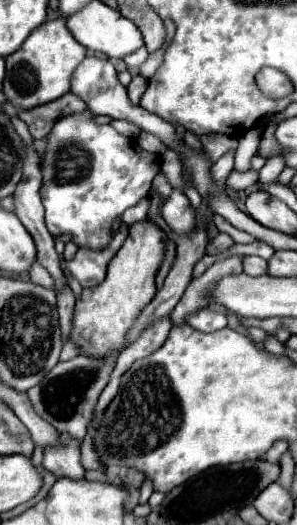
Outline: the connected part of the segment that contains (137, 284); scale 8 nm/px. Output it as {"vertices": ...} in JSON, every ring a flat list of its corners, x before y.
{"vertices":[[148,219,128,227,128,237,110,261,106,279,92,289,84,289,82,297,76,301,74,329,70,339,80,345,82,355,100,357,100,353,120,349,124,343,124,333,156,295,156,273,164,261,166,241,168,235]]}

